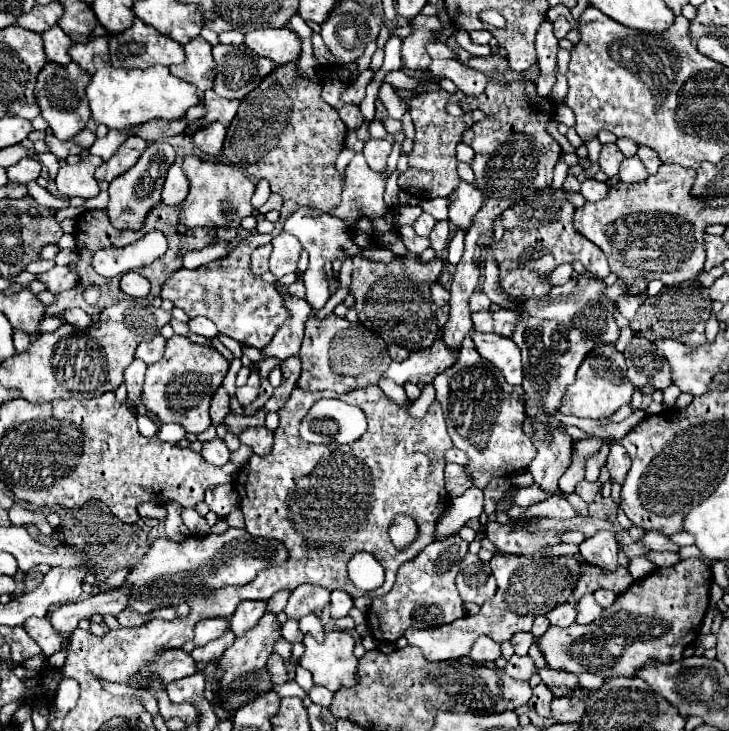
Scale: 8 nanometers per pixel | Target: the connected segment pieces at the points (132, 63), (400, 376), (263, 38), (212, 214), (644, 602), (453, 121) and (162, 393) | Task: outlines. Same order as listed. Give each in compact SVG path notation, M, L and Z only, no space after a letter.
M135 19L133 27L111 35L111 65L121 69L149 69L153 65L179 65L185 61L183 47L163 37L155 27Z
M449 305L437 309L437 325L439 325L439 337L435 339L435 345L431 349L411 353L405 361L401 363L391 363L385 377L393 379L395 383L403 385L407 381L411 383L433 383L435 375L443 373L447 367L455 365L457 357L453 349L447 349L443 345L443 325L447 323L449 317Z
M289 27L259 29L245 37L245 45L261 57L275 61L277 65L295 63L301 55L301 39Z
M187 155L183 161L183 171L189 181L189 195L181 203L177 233L185 233L195 227L225 227L225 229L241 229L241 221L253 213L251 195L255 191L253 181L235 165L225 163L209 163L195 155Z
M687 559L673 567L659 567L657 573L647 575L643 579L637 579L625 593L621 593L615 603L607 609L603 609L599 621L593 621L589 625L573 623L565 629L561 627L549 627L543 637L539 637L535 643L541 647L547 665L551 669L569 671L569 673L583 673L589 671L599 677L633 677L635 671L649 663L649 661L679 661L683 657L683 651L687 645L693 643L693 639L701 633L703 617L709 609L709 585L711 585L711 569L701 563L699 559Z
M425 91L411 99L409 113L415 125L415 139L413 139L413 151L409 155L409 169L399 177L399 187L417 199L433 199L433 197L447 197L455 191L461 177L457 173L457 159L455 159L455 147L461 141L467 125L473 125L473 119L469 113L463 117L453 117L445 111L445 105L449 101L449 93L439 91Z
M173 335L167 339L165 355L161 361L147 367L143 385L143 405L149 413L155 413L161 423L177 423L187 433L203 433L209 425L209 403L217 387L223 383L229 371L229 361L209 345L191 343L187 337Z

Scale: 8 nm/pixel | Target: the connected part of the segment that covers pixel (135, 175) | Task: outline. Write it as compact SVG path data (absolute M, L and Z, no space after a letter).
M151 143L135 167L123 173L123 177L117 177L115 181L111 181L107 215L115 229L139 231L143 227L143 221L147 219L148 212L161 201L163 181L173 161L175 161L175 149L169 143Z

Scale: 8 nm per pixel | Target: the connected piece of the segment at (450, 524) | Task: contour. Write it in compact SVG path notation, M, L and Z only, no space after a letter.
M471 487L461 497L455 497L451 505L445 509L441 519L437 521L435 539L455 535L465 525L465 521L481 517L481 513L483 513L483 491Z

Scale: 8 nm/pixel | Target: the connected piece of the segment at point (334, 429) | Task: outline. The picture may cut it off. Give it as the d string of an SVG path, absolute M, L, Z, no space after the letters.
M341 399L317 401L301 423L301 437L309 443L351 443L367 429L365 415L359 407Z

